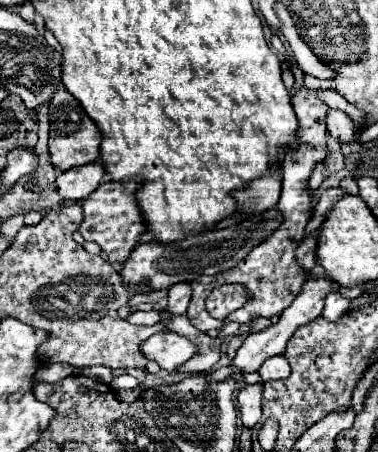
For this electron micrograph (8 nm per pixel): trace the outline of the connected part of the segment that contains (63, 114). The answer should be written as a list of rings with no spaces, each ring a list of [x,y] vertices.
[[[63,87],[49,101],[49,119],[51,119],[49,155],[51,155],[51,163],[57,169],[67,171],[75,165],[87,165],[99,159],[99,129],[83,111],[79,101]]]

